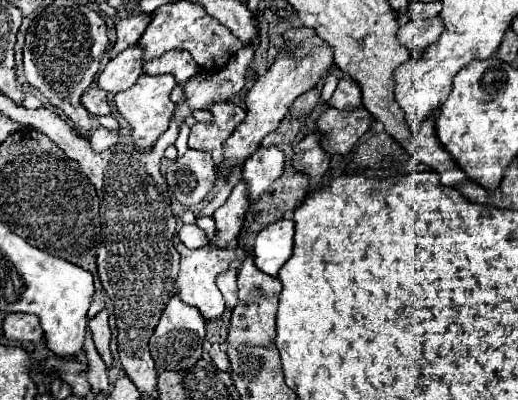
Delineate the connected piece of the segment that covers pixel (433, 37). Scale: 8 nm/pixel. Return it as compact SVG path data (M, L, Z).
M433 17L433 19L419 19L419 21L409 21L407 25L401 25L397 31L397 39L401 45L413 51L413 55L417 55L427 45L435 43L441 33L443 33L443 21L441 17Z

